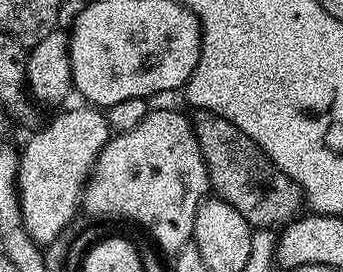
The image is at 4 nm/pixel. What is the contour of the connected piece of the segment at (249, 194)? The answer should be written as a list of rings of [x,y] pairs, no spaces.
[[[196,110],[190,121],[208,169],[208,180],[215,197],[226,200],[230,208],[238,208],[238,212],[246,218],[251,227],[280,228],[301,213],[300,185],[290,176],[286,176],[282,168],[275,166],[270,156],[266,156],[266,152],[262,152],[262,148],[258,148],[258,144],[254,144],[254,140],[246,136],[246,132],[242,132],[242,128],[238,128],[221,114],[209,110]]]

